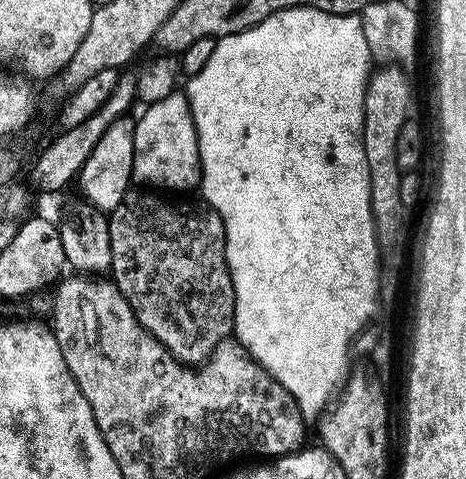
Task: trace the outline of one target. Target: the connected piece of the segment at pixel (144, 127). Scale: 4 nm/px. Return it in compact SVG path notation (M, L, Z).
M176 92L157 100L146 107L143 115L138 115L133 136L133 172L136 183L146 184L159 192L191 192L203 180L203 169L199 159L199 141L195 131L195 121L191 115L191 106L187 103L186 93Z

